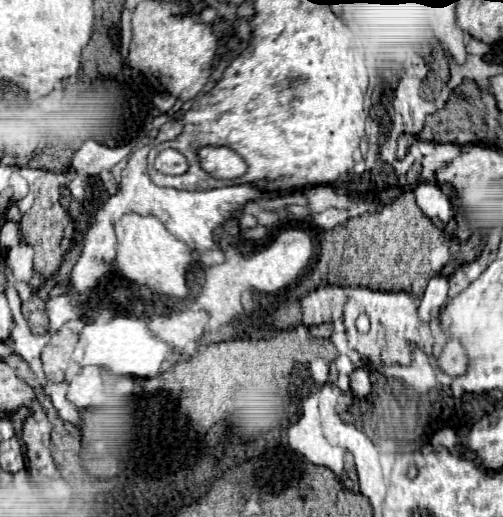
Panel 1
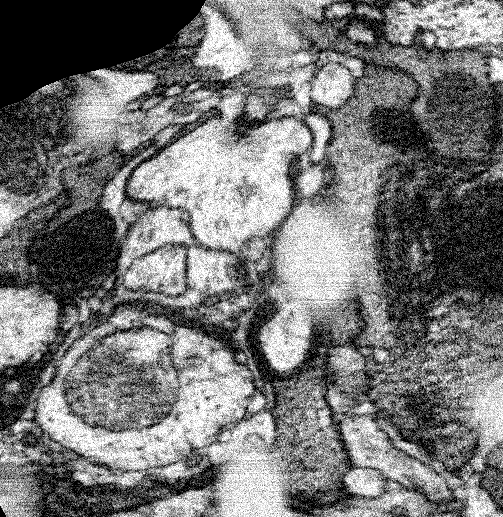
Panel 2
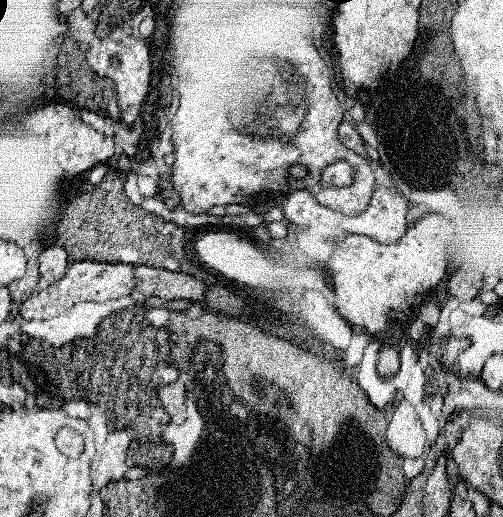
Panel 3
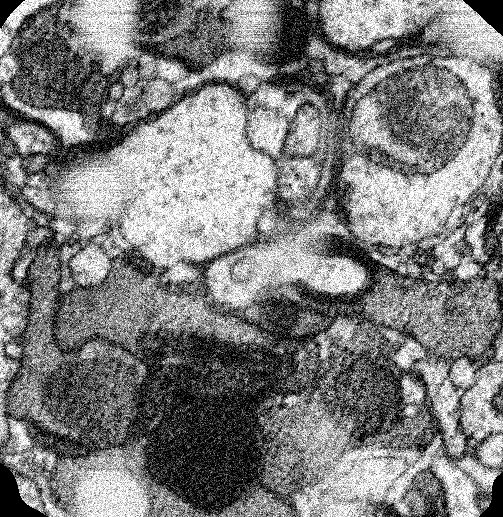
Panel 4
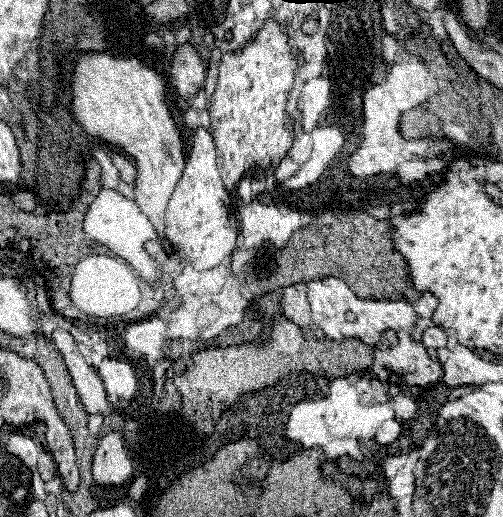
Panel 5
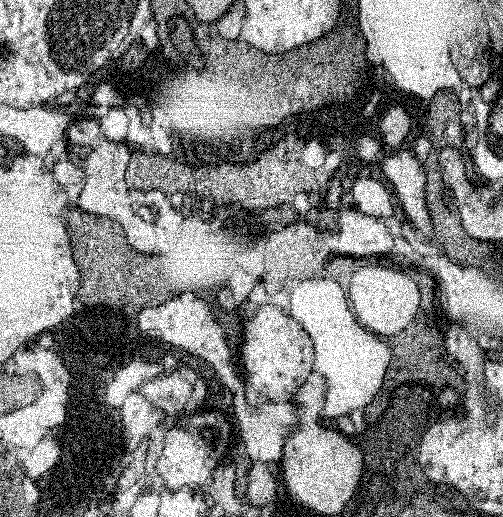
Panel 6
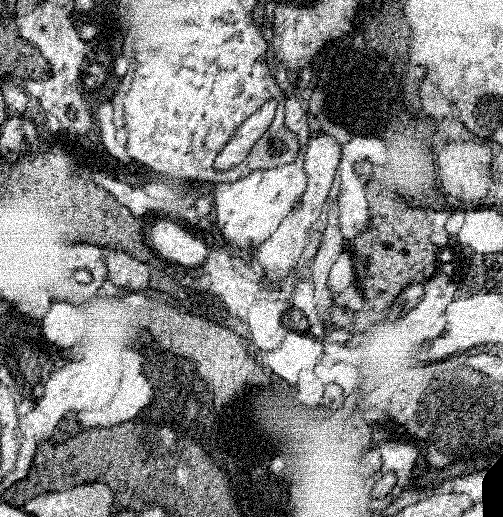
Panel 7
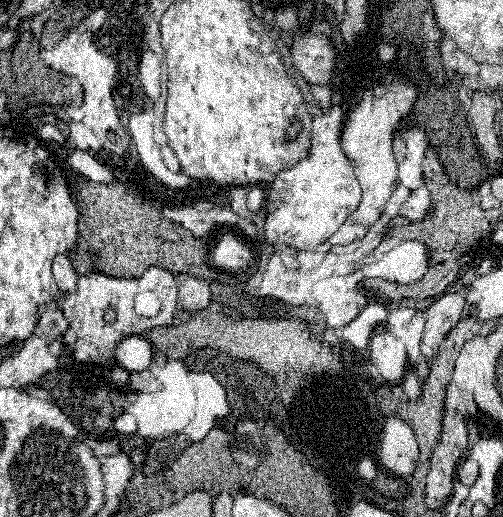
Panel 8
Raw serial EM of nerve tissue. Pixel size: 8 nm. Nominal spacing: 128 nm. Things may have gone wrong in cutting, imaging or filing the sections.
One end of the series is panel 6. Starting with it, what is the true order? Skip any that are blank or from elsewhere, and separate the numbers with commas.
6, 5, 8, 7, 1, 3, 2, 4

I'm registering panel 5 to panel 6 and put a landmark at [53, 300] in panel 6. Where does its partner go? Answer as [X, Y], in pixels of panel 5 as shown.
[402, 218]

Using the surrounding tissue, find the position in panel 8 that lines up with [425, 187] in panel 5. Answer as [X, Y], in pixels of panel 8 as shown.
[70, 150]

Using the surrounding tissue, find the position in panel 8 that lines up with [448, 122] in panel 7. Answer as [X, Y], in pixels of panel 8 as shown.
[473, 82]

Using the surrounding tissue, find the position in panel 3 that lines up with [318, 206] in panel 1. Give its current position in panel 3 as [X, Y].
[207, 212]

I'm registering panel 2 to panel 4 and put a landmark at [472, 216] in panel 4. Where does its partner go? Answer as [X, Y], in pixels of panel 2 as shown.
[217, 457]

